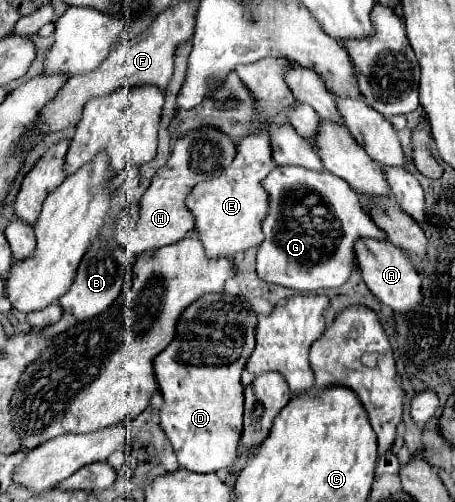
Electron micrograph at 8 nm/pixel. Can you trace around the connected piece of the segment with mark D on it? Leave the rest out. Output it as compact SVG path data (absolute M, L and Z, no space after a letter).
M208 293L180 313L176 337L154 357L154 377L164 397L160 407L160 427L164 429L178 463L194 473L212 473L236 461L240 433L242 433L242 405L244 387L240 383L242 369L254 351L256 311L250 301L232 293Z

